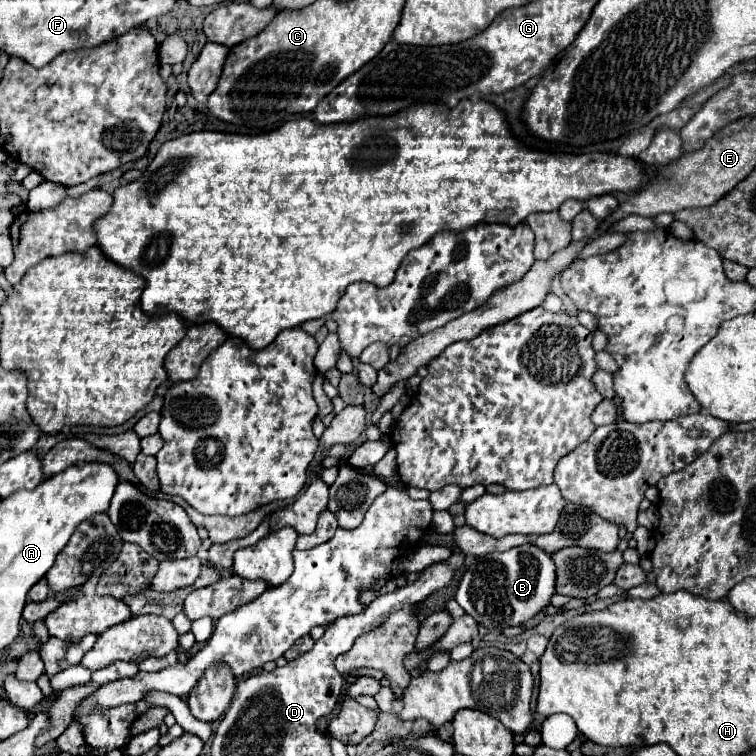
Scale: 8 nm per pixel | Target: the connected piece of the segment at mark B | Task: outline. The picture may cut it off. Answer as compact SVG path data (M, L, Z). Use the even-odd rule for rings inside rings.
M534 544L510 548L506 552L486 554L464 572L456 590L456 602L478 624L490 630L502 630L504 626L518 626L548 606L554 594L554 562Z

